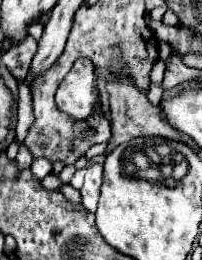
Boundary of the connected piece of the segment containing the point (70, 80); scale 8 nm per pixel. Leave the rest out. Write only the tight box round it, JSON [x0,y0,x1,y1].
[55,59,101,121]

